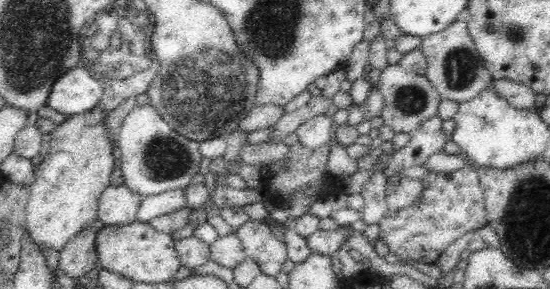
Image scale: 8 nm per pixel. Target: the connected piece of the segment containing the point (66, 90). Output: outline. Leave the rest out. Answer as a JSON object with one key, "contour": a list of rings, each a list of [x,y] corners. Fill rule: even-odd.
{"contour":[[[79,64],[60,75],[51,86],[46,105],[66,116],[83,113],[100,103],[103,86]]]}

